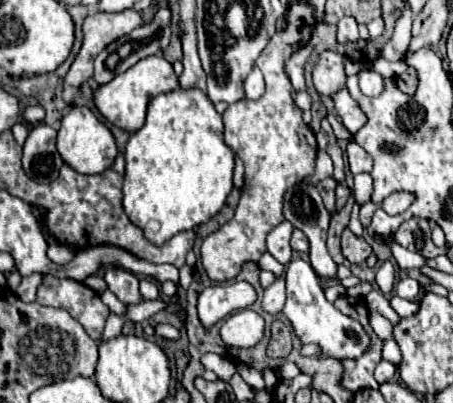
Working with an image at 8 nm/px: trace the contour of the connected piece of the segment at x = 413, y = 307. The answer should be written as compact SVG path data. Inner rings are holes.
M397 295L391 297L391 307L397 311L399 317L413 317L417 311L419 311L419 305L413 303L413 301L405 301L405 299L399 299Z

